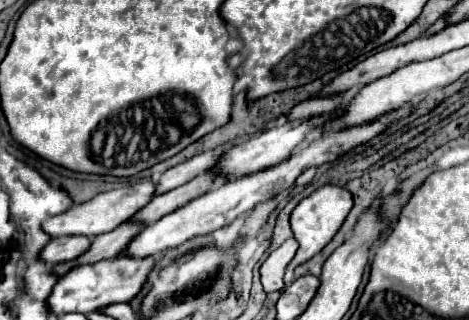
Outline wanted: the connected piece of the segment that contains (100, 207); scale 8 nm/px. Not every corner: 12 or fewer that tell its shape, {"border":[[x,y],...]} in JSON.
{"border":[[141,181],[43,221],[49,237],[113,231],[153,197]]}

